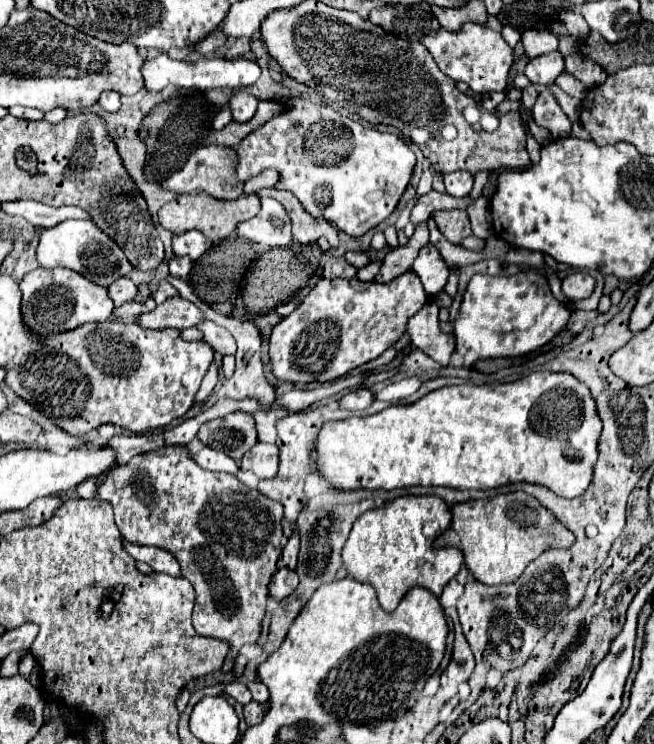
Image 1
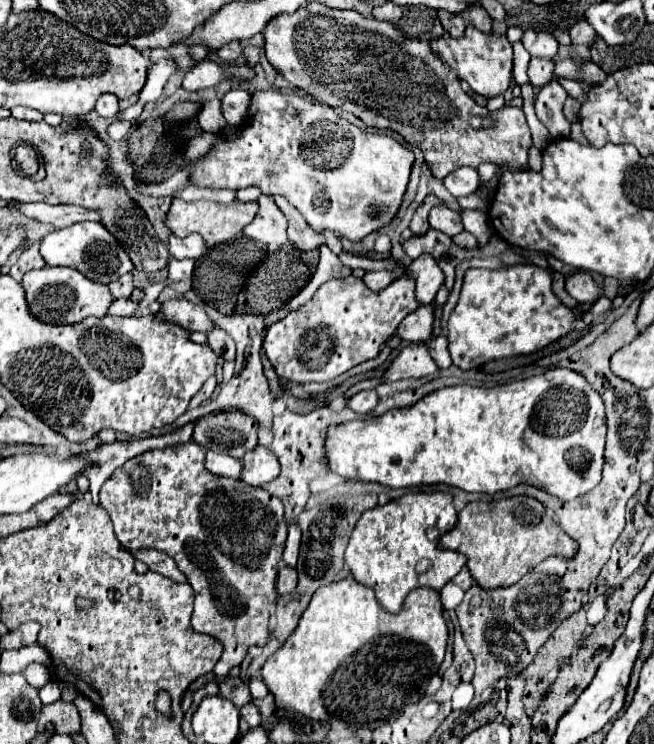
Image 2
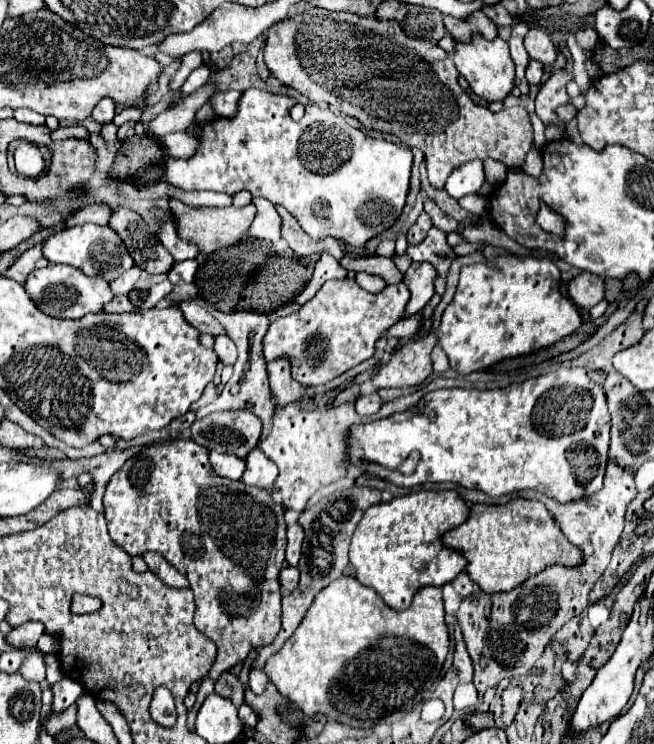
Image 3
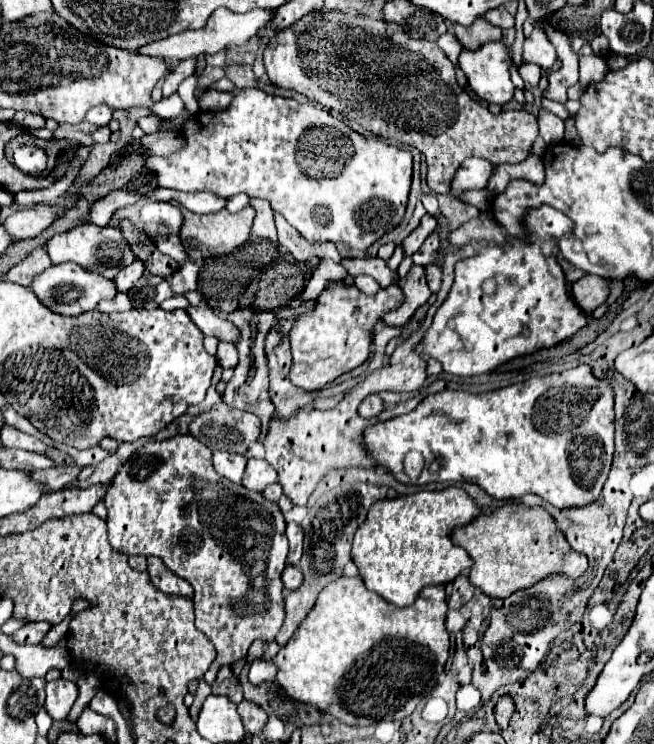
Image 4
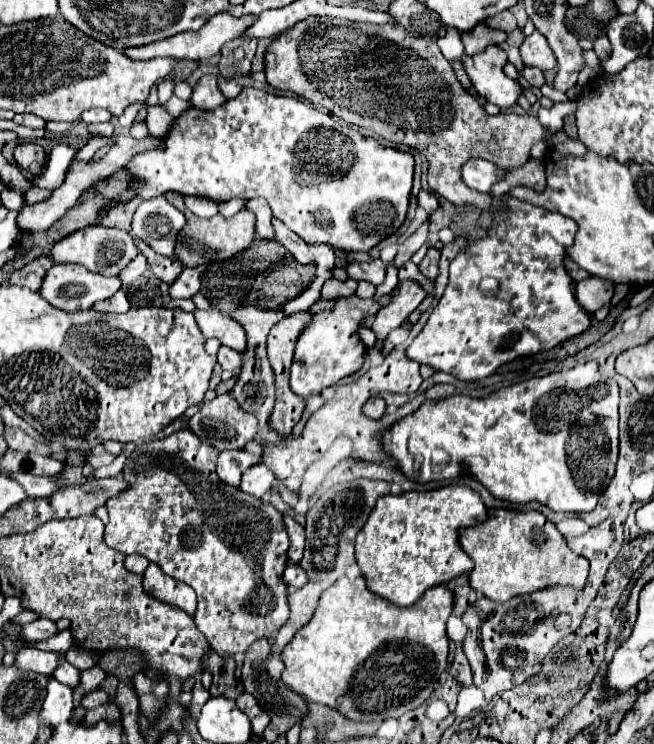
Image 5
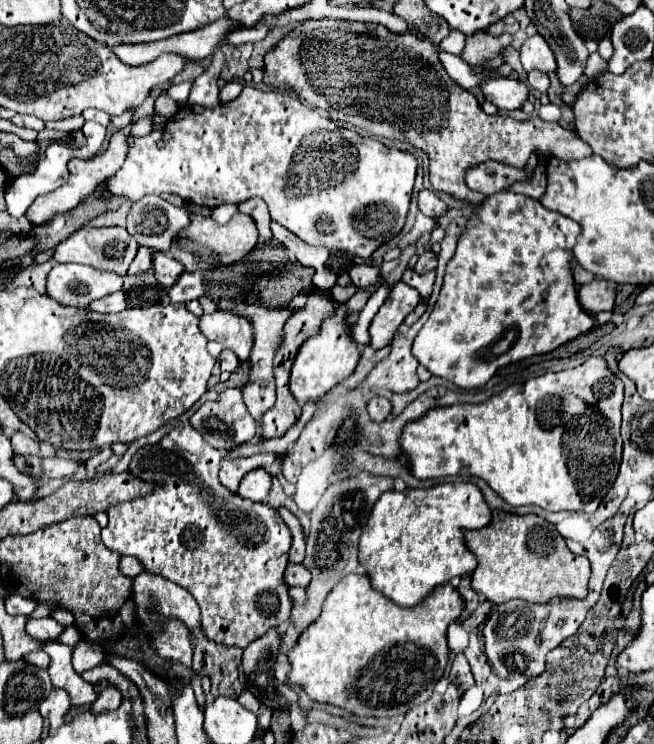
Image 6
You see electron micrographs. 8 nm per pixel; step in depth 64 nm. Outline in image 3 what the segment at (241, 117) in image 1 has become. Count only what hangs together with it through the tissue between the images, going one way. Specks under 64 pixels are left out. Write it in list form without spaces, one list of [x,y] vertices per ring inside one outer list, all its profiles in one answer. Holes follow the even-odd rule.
[[[226,90],[226,92],[214,92],[212,96],[210,96],[210,104],[212,104],[212,108],[214,108],[214,112],[218,114],[218,116],[232,116],[234,112],[236,112],[236,102],[238,102],[238,98],[240,98],[242,94],[240,92],[236,92],[236,90]]]

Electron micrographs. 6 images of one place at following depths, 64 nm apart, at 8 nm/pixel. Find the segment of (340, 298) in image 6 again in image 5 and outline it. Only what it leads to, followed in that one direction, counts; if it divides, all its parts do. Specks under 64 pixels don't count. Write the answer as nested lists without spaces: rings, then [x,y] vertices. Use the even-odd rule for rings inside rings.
[[[334,278],[327,280],[321,290],[321,297],[326,300],[336,300],[346,298],[356,292],[358,283],[348,278],[345,281],[339,281]]]

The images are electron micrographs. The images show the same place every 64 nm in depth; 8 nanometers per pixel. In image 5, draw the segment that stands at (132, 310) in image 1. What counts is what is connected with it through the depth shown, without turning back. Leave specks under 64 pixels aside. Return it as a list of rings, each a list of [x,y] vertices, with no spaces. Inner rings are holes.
[[[118,290],[112,298],[100,300],[100,302],[94,304],[92,308],[94,308],[96,312],[126,312],[126,310],[130,310],[130,304],[128,304],[126,292],[124,292],[124,290]]]

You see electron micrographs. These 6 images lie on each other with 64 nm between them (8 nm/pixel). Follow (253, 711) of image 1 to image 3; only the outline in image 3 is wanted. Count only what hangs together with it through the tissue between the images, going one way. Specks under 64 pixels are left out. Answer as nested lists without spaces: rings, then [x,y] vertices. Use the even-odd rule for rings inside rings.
[[[242,704],[242,706],[238,708],[238,716],[240,716],[242,724],[248,726],[248,728],[254,728],[254,726],[258,724],[258,716],[256,716],[256,712],[254,712],[248,704]]]

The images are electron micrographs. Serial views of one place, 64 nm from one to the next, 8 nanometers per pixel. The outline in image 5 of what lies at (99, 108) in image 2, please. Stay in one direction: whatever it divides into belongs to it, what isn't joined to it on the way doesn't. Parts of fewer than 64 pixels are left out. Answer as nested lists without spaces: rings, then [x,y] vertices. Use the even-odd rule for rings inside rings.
[[[90,108],[90,110],[82,112],[82,120],[84,122],[108,122],[110,120],[110,112],[98,110],[98,108]]]

